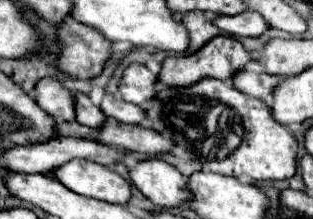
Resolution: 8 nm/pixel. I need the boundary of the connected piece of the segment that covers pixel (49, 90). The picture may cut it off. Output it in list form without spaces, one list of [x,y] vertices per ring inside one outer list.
[[[41,78],[35,84],[35,102],[55,120],[75,120],[73,92],[65,90],[57,78]]]

